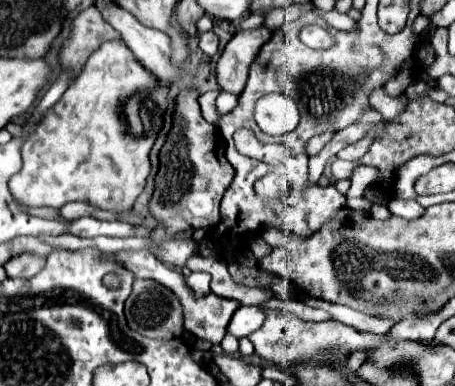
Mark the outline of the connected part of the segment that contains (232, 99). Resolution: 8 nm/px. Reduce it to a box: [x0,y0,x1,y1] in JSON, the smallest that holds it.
[216,93,240,113]

